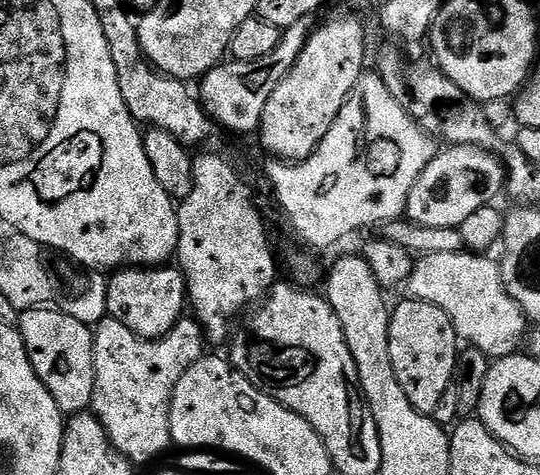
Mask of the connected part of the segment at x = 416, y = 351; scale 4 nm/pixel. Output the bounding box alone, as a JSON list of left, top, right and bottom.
[389,298,459,414]

